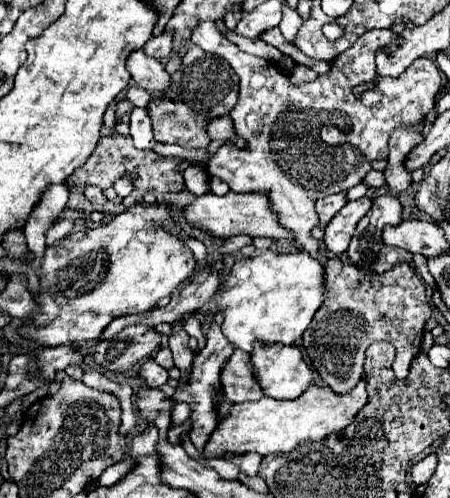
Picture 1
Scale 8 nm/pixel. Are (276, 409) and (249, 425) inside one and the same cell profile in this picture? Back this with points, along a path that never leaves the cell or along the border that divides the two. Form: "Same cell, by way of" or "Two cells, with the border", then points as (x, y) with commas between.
Same cell, by way of (251, 425)

